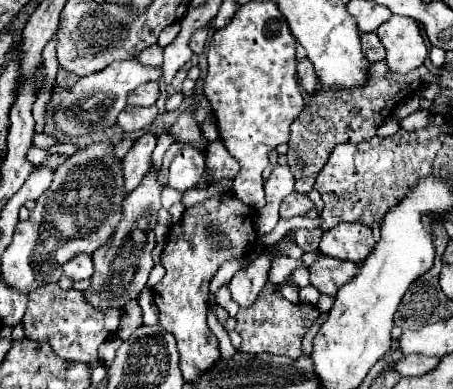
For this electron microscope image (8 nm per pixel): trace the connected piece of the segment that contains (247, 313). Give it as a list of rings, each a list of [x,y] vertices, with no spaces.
[[[267,283],[255,303],[251,307],[241,307],[237,313],[237,333],[241,335],[241,351],[261,353],[267,351],[271,355],[287,355],[297,359],[301,355],[301,339],[305,331],[319,317],[319,309],[309,303],[291,303],[281,295],[279,285]]]

